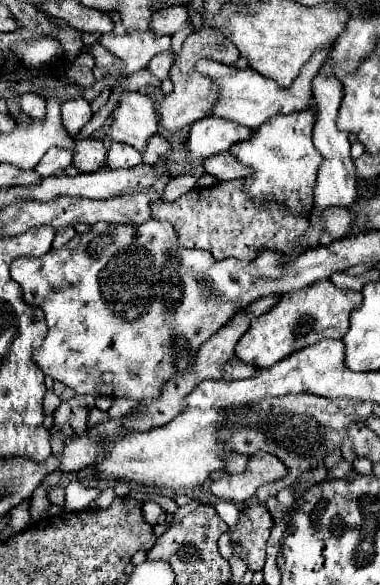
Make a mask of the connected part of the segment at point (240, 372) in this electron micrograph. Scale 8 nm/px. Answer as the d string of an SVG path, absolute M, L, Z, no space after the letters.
M231 356L223 364L223 378L225 380L243 380L243 378L253 378L255 374L257 374L257 368L241 362L237 356Z

